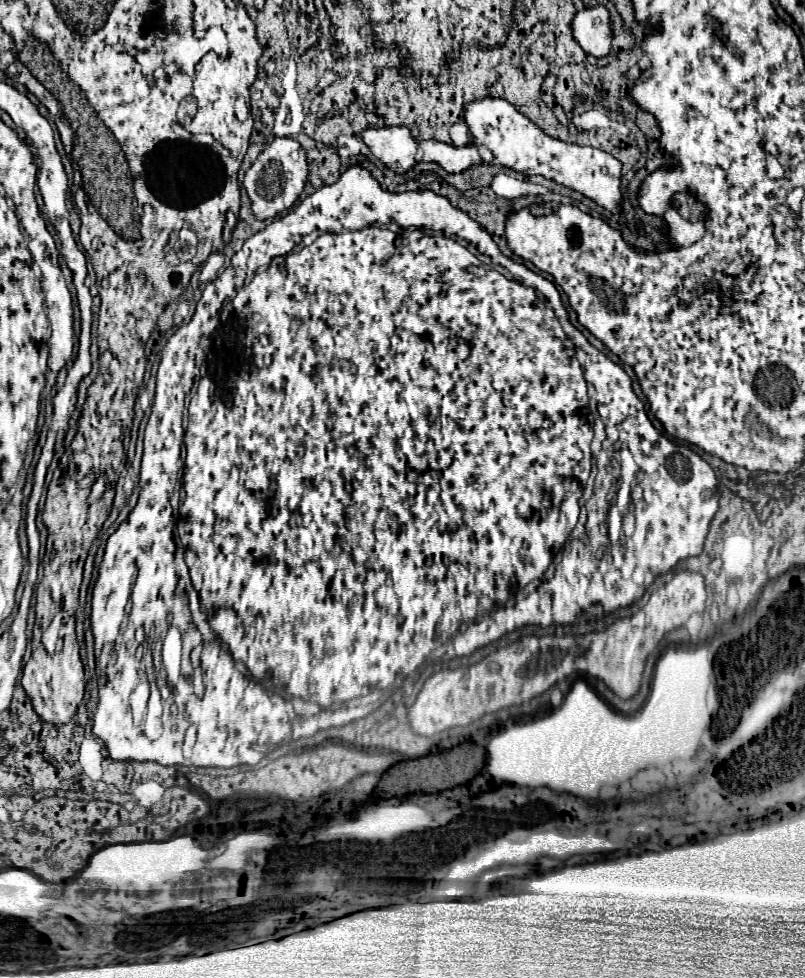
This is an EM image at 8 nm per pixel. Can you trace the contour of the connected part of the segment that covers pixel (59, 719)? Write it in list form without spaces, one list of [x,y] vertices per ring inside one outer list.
[[[73,615],[63,618],[60,636],[54,655],[48,655],[42,641],[34,637],[32,641],[32,657],[24,665],[22,687],[34,703],[34,711],[48,723],[64,725],[76,713],[82,697],[84,697],[84,669],[80,661],[79,645],[76,640],[76,623]]]

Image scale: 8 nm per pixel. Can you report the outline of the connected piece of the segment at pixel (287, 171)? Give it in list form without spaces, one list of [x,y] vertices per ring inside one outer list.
[[[276,137],[252,163],[252,167],[244,175],[244,189],[252,201],[252,213],[256,219],[272,219],[284,209],[290,209],[300,193],[304,191],[304,183],[308,177],[306,151],[300,147],[296,139]]]

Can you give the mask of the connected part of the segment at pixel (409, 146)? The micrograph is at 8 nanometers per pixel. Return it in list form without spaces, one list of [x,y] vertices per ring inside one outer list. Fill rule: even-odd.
[[[368,127],[362,139],[376,159],[394,173],[414,167],[414,137],[408,127]]]

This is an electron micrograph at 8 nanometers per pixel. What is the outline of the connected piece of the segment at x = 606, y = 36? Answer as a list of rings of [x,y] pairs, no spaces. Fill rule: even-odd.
[[[596,5],[592,9],[578,11],[574,21],[574,39],[582,45],[582,49],[594,57],[604,57],[612,47],[612,21],[610,11],[604,5]]]

